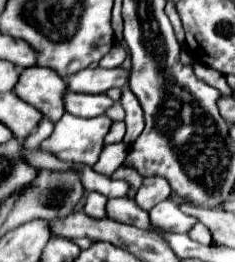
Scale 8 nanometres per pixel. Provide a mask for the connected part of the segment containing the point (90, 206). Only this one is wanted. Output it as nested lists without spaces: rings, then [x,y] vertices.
[[[89,192],[87,194],[87,202],[85,202],[85,208],[83,212],[91,218],[107,218],[107,212],[105,212],[105,204],[107,204],[107,198],[99,192]]]

